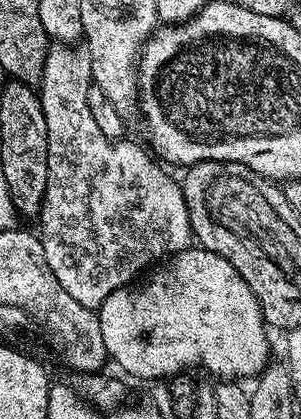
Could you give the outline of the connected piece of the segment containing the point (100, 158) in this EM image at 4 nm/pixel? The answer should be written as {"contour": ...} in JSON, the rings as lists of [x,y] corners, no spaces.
{"contour":[[[71,45],[48,46],[43,76],[37,84],[49,141],[49,173],[43,207],[37,216],[37,234],[45,249],[45,261],[57,281],[65,285],[65,293],[81,305],[98,309],[109,293],[128,286],[136,276],[148,270],[146,267],[154,259],[172,257],[192,246],[193,236],[182,186],[176,180],[174,183],[158,167],[160,164],[137,144],[109,140],[97,129],[87,100],[92,86],[86,50]]]}

